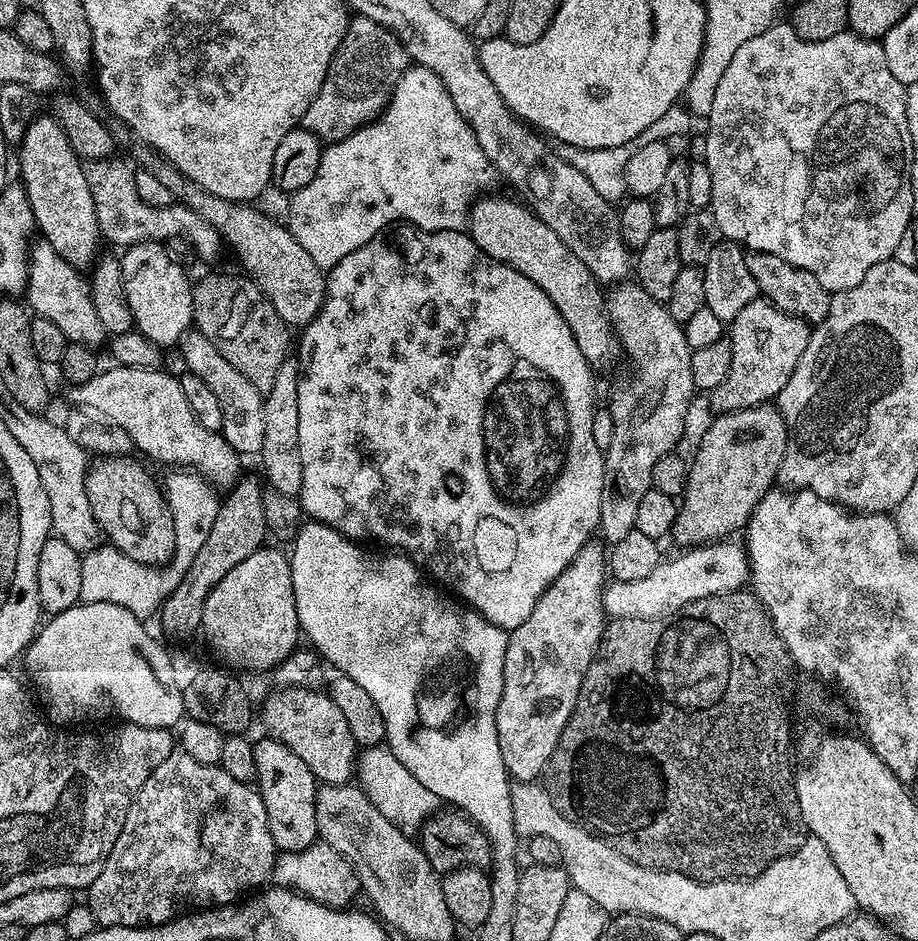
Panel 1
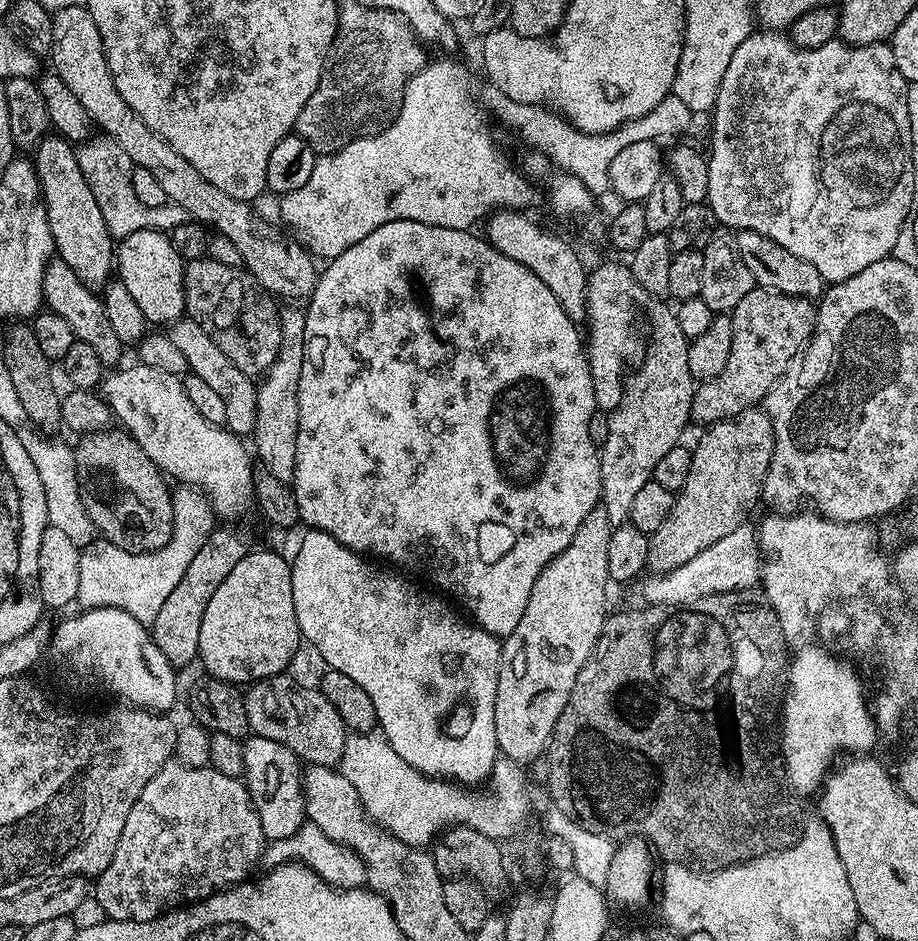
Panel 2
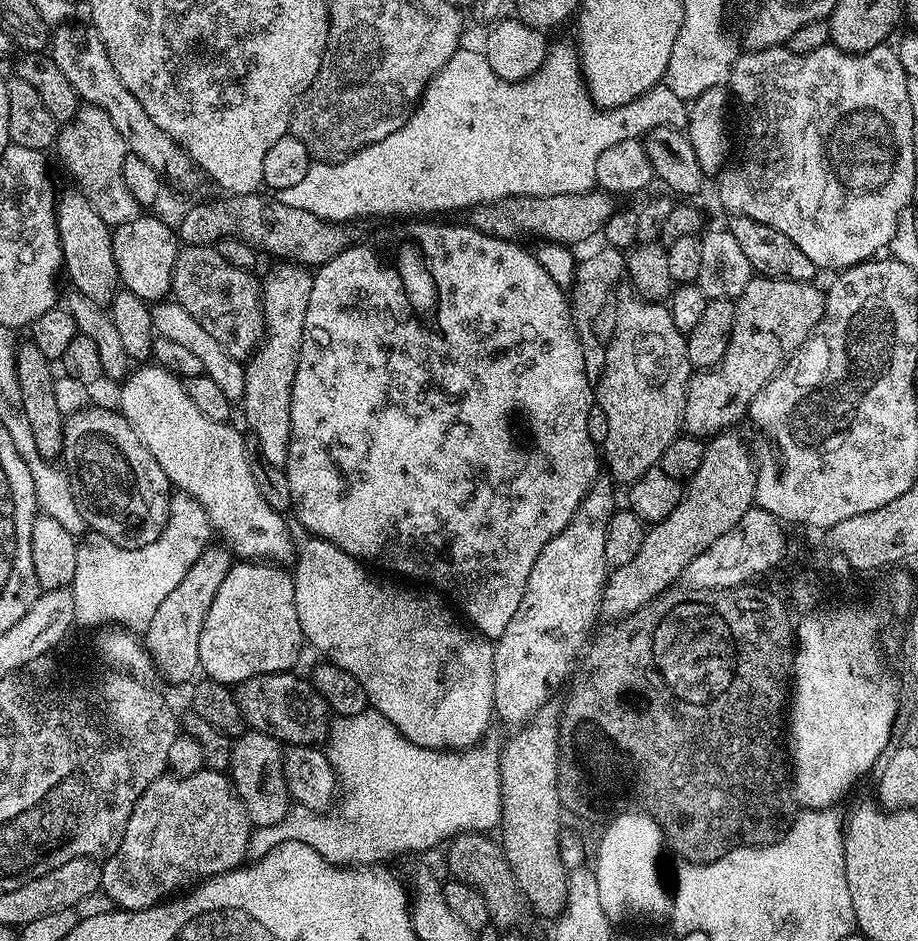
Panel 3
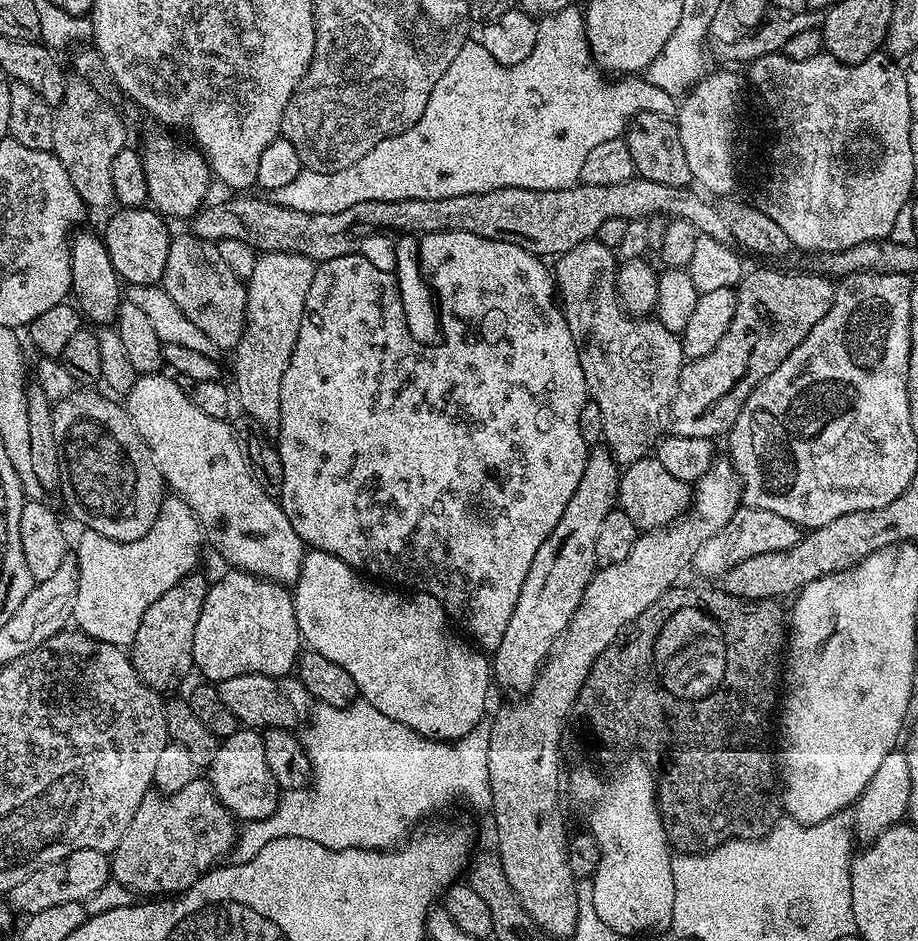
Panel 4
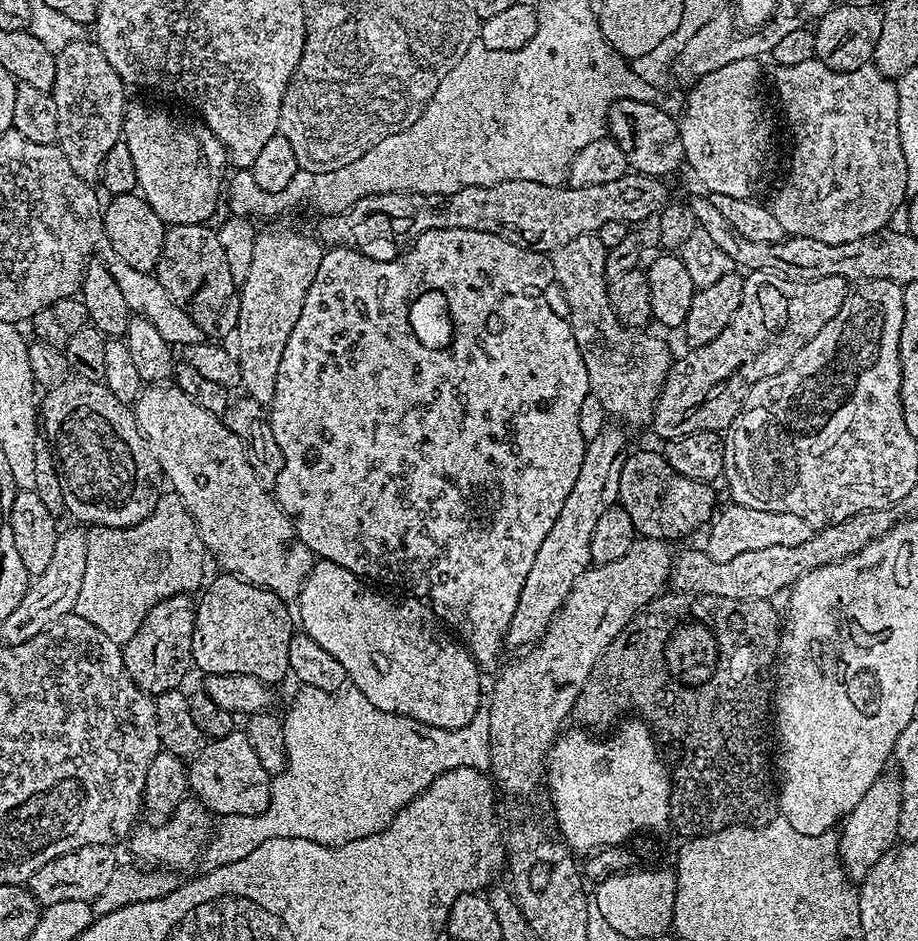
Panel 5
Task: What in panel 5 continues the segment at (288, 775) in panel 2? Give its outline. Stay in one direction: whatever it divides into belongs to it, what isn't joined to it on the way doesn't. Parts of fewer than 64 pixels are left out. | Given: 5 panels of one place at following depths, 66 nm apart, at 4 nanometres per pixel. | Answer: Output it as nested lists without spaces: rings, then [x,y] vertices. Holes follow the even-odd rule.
[[[233,730],[220,740],[212,740],[207,747],[192,756],[188,764],[191,795],[215,815],[217,812],[220,818],[228,815],[260,815],[271,800],[273,777],[273,773],[262,766],[244,730]]]

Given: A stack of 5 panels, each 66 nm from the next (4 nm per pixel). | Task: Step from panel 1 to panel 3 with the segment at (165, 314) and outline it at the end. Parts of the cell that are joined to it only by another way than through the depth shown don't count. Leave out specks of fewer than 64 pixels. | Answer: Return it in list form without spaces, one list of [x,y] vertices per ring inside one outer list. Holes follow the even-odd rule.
[[[142,214],[125,224],[115,225],[112,234],[114,262],[118,266],[120,284],[138,298],[160,302],[171,293],[172,271],[178,251],[178,237],[173,225],[152,214]]]

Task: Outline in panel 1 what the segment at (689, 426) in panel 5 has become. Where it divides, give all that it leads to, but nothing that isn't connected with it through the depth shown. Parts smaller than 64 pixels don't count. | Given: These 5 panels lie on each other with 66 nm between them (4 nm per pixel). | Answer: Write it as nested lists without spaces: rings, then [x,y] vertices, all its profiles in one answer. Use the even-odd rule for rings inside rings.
[[[757,298],[744,306],[730,322],[730,374],[726,374],[726,380],[710,393],[713,413],[733,412],[775,401],[786,382],[790,382],[790,374],[794,374],[802,350],[806,350],[809,335],[808,321],[786,314],[768,300]]]

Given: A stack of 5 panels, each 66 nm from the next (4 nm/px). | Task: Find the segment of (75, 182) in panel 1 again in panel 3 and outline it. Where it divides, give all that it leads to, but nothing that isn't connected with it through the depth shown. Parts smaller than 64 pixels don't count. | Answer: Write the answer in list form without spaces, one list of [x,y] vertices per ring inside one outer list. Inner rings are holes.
[[[68,186],[64,193],[62,191],[59,193],[56,202],[56,229],[64,259],[62,268],[66,276],[68,272],[68,280],[72,283],[71,287],[78,294],[82,294],[82,298],[90,298],[90,302],[101,306],[111,305],[112,296],[117,292],[120,284],[118,266],[114,262],[113,229],[106,222],[102,222],[102,218],[98,218],[94,206],[90,206],[90,202],[86,202],[83,194],[72,186]]]

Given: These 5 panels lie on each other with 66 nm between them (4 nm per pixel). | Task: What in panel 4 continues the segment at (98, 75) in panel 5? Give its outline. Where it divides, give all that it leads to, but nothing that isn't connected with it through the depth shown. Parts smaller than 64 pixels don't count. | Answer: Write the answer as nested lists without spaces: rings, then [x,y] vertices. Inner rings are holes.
[[[84,78],[69,79],[66,94],[55,109],[54,142],[51,151],[66,166],[74,190],[89,208],[111,209],[117,203],[114,192],[114,178],[110,178],[110,168],[118,150],[126,146],[124,124],[120,121],[120,112]]]

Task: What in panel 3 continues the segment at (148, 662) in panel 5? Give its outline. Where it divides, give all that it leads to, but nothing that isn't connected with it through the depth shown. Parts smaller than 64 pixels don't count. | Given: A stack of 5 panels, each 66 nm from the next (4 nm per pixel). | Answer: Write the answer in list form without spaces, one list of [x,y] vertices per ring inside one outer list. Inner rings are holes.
[[[220,542],[209,543],[202,554],[198,554],[194,566],[186,570],[186,578],[182,578],[182,582],[178,582],[178,586],[162,598],[162,606],[154,610],[150,626],[142,633],[142,643],[148,649],[153,669],[161,672],[166,679],[180,684],[183,680],[191,681],[197,675],[200,666],[198,638],[202,638],[202,622],[206,622],[210,602],[214,602],[214,594],[218,594],[218,586],[222,586],[222,578],[226,578],[233,563],[232,551],[227,546]]]

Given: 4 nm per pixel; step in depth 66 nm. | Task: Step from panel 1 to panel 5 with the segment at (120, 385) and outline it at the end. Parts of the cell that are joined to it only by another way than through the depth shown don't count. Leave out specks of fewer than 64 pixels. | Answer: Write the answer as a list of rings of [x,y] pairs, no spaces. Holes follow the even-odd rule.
[[[148,386],[141,391],[139,398],[136,399],[134,405],[136,413],[136,421],[140,427],[140,432],[152,445],[154,454],[160,463],[160,471],[163,479],[172,483],[171,491],[180,497],[188,513],[192,516],[192,521],[196,524],[196,530],[200,533],[200,540],[203,542],[207,555],[212,556],[221,564],[223,571],[229,576],[238,576],[240,579],[250,582],[259,588],[270,590],[276,596],[285,602],[292,602],[299,597],[300,592],[304,589],[304,583],[308,580],[308,575],[312,573],[314,557],[312,551],[306,546],[306,542],[302,542],[302,538],[298,538],[296,528],[292,524],[292,519],[281,510],[280,505],[276,503],[276,497],[269,489],[262,486],[262,482],[258,482],[258,478],[254,474],[254,470],[250,466],[250,462],[244,453],[242,442],[232,431],[227,428],[221,417],[210,414],[206,410],[202,410],[202,406],[195,404],[187,394],[175,386]]]

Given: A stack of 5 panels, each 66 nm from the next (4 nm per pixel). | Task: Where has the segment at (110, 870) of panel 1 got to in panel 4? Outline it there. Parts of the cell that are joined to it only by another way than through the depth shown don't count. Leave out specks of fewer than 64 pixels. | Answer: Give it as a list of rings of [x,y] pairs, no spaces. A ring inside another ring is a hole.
[[[198,778],[182,790],[161,794],[149,791],[130,822],[130,830],[111,853],[115,883],[125,884],[133,894],[179,894],[206,872],[213,871],[236,847],[238,821],[221,802],[207,779]]]

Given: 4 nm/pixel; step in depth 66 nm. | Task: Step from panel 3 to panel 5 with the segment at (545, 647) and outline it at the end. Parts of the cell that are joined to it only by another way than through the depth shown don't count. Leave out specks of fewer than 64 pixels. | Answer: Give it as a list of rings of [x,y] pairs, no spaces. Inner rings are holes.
[[[605,426],[598,438],[589,440],[584,445],[584,461],[582,470],[578,470],[578,479],[574,481],[574,490],[570,490],[562,511],[558,513],[558,518],[554,518],[554,526],[550,526],[550,534],[546,534],[546,539],[538,549],[538,558],[534,558],[530,574],[526,574],[522,594],[518,596],[518,610],[510,620],[504,639],[509,649],[527,649],[544,635],[548,625],[566,602],[574,582],[578,582],[581,574],[592,564],[590,534],[594,534],[594,526],[598,518],[602,518],[602,513],[619,501],[622,466],[626,459],[624,447],[628,440],[624,437],[625,429],[612,427]]]

